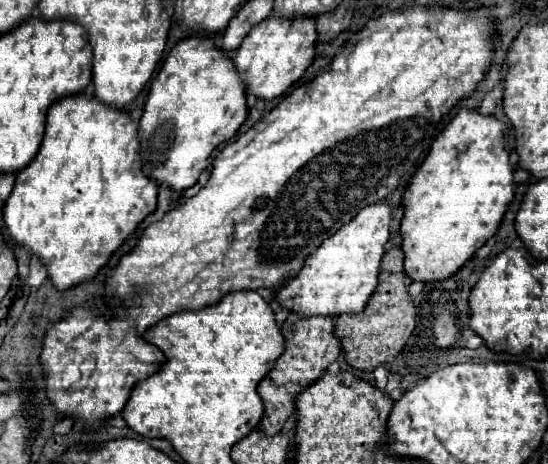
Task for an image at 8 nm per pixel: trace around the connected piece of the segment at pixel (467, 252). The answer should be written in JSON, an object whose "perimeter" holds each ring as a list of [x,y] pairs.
{"perimeter":[[[460,109],[458,115],[450,121],[450,125],[432,143],[432,149],[430,149],[428,157],[424,159],[424,163],[418,167],[418,171],[410,179],[410,187],[408,187],[408,191],[404,193],[404,199],[402,199],[402,203],[406,205],[406,211],[404,211],[404,219],[402,219],[400,231],[402,231],[402,251],[406,255],[404,257],[404,271],[406,271],[406,275],[410,279],[414,279],[414,281],[440,281],[440,279],[446,279],[446,277],[454,275],[474,255],[474,251],[480,249],[496,233],[496,229],[498,229],[498,225],[500,225],[508,205],[514,199],[514,167],[510,165],[510,155],[506,151],[504,127],[506,125],[502,121],[498,121],[494,115],[482,115],[476,109]]]}

